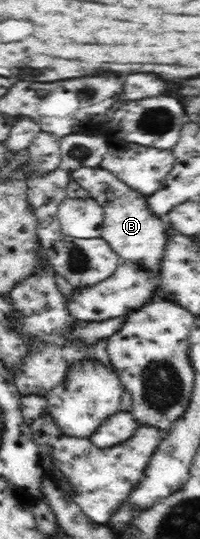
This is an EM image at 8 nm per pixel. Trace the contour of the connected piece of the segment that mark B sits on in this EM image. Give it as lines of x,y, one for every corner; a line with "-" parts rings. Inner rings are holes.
79,167
70,171
69,176
80,184
103,210
103,230
100,235
107,240
109,246
122,261
139,262
152,273
158,273
162,263
162,255
166,249
166,219
152,214
148,208
146,196
128,187
111,171
102,167

